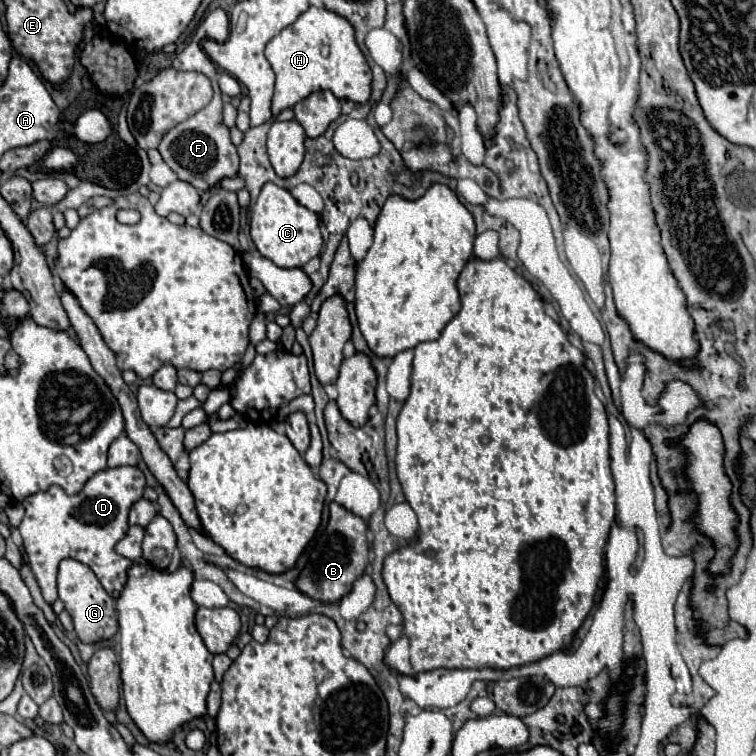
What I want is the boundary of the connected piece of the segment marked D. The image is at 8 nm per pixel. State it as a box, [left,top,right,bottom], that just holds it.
[19,466,145,602]

